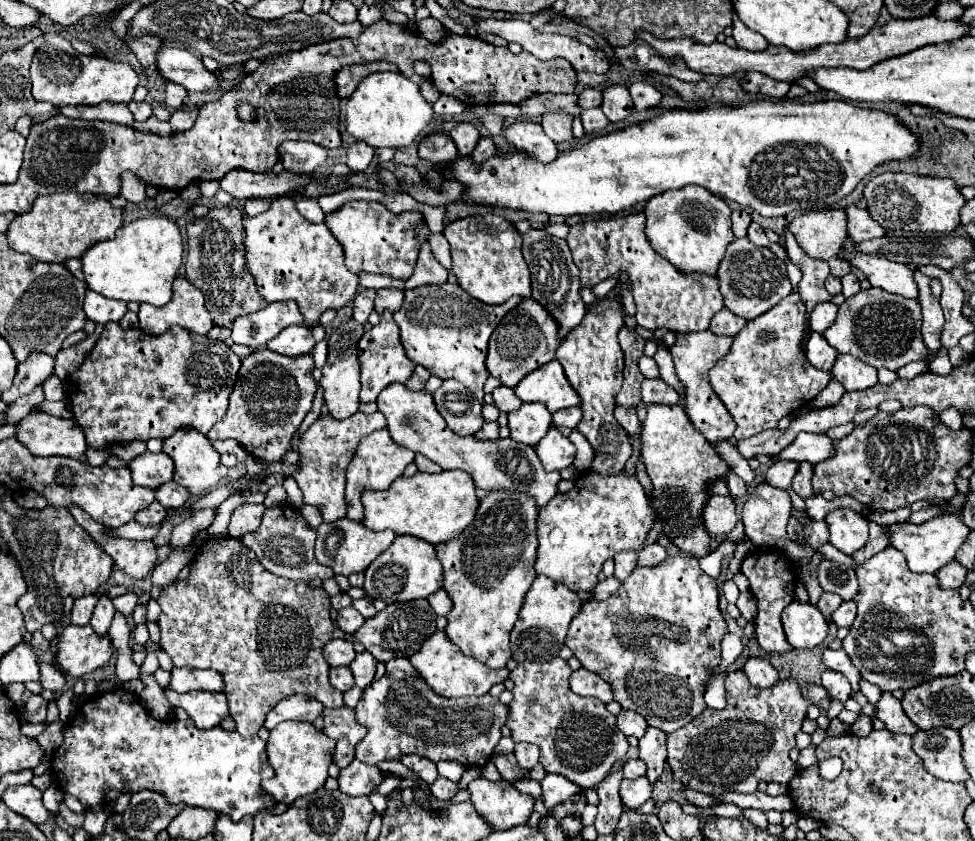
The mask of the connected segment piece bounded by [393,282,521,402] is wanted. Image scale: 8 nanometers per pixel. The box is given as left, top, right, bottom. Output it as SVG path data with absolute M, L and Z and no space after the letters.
M427 284L421 288L405 290L405 302L401 310L393 314L393 318L401 328L401 342L405 352L409 358L413 358L415 364L425 366L441 380L455 378L463 382L473 392L473 396L483 402L483 384L489 378L485 366L489 336L501 318L519 302L521 298L513 296L503 304L491 306L469 296L459 284Z

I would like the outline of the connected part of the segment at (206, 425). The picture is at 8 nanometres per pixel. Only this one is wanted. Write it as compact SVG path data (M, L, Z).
M107 322L101 336L97 338L95 348L89 352L89 356L85 358L81 368L67 378L67 398L69 398L71 408L73 408L73 418L83 428L83 432L87 436L87 444L91 448L107 448L111 444L123 444L123 442L133 442L133 440L143 440L143 442L147 442L151 438L161 438L163 440L163 438L171 436L173 432L177 432L177 428L185 428L185 426L197 428L201 434L207 434L213 428L213 424L219 422L225 416L225 412L229 408L229 394L233 392L239 368L241 368L241 358L225 342L211 340L207 336L191 334L189 330L185 330L181 326L173 326L173 328L169 328L169 332L161 334L161 336L149 336L149 334L141 332L139 328L125 330L119 322Z

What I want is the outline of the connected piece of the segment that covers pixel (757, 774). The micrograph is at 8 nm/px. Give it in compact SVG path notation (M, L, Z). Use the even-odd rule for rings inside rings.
M737 670L737 672L727 674L727 678L725 678L725 690L727 690L727 706L725 706L723 710L707 708L707 710L701 712L701 716L697 716L697 720L691 720L685 728L681 728L681 730L677 730L677 732L673 732L673 734L667 736L667 752L669 752L667 762L669 762L671 770L673 770L673 778L679 780L681 784L693 788L693 790L703 792L703 794L721 794L721 792L755 792L755 790L757 790L757 784L759 784L761 780L765 780L765 782L789 784L789 780L797 774L797 766L795 766L795 762L789 760L789 750L795 748L795 734L801 730L801 724L803 724L803 720L805 720L805 716L807 716L807 706L809 706L807 700L803 698L803 692L801 692L799 682L793 680L793 678L787 678L787 680L779 680L779 682L773 684L771 688L761 690L761 688L753 688L753 686L749 684L747 676L745 676L741 670Z

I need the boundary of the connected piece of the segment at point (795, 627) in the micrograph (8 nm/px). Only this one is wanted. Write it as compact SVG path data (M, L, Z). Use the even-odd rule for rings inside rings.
M793 600L781 616L785 636L793 648L815 648L827 636L827 620L813 604Z

